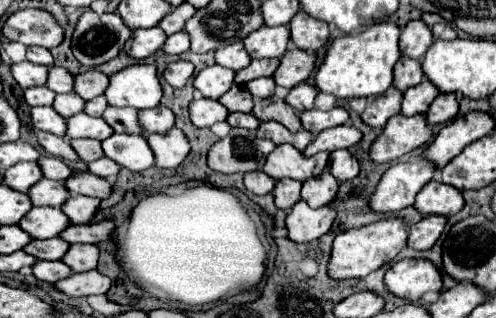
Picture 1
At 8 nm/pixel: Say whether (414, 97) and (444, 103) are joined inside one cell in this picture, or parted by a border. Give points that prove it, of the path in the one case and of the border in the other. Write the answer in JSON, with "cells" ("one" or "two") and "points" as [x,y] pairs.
{"cells":"two","points":[[426,113],[429,109],[429,106],[431,106],[431,104],[435,101],[435,98],[437,98],[437,96],[439,96],[440,93]]}

